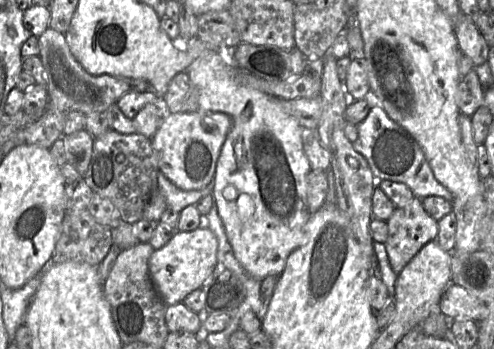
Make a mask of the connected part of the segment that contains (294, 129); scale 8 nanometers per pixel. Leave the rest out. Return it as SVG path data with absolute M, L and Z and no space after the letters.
M210 49L204 50L194 61L191 65L189 65L187 67L187 69L185 70L186 73L189 76L189 79L191 81L191 83L194 85L194 87L196 88L197 92L198 92L198 109L201 111L212 111L212 112L223 112L227 115L230 116L231 121L232 121L232 125L231 128L226 136L226 139L222 145L221 151L220 151L220 155L219 158L217 160L217 164L216 164L216 170L215 170L215 174L214 174L214 178L212 181L212 185L213 185L213 190L212 190L212 196L214 199L214 205L217 207L218 210L218 215L222 221L223 227L225 229L228 241L230 242L234 255L236 257L236 259L240 262L240 264L244 267L244 269L249 273L249 275L251 275L252 277L258 279L258 280L262 280L263 278L265 278L266 276L270 276L270 275L280 275L285 267L286 264L286 260L288 258L288 256L290 255L291 252L293 252L295 249L297 249L299 246L301 246L304 243L304 227L306 225L306 223L308 222L310 216L311 216L311 212L309 211L309 208L307 206L307 181L306 181L306 177L307 174L311 171L311 166L309 163L309 160L304 152L303 149L303 134L305 132L305 130L314 130L314 129L304 129L299 123L298 120L295 119L294 117L284 113L280 108L279 108L279 101L280 97L276 97L276 96L271 96L268 95L262 91L259 91L257 89L248 87L246 85L243 85L239 82L237 82L235 80L236 78L236 71L238 71L238 69L235 67L235 65L233 63L229 63L228 62L228 58L225 58L223 56L220 56L217 51L212 51Z

